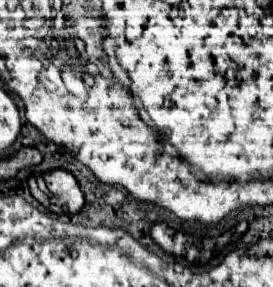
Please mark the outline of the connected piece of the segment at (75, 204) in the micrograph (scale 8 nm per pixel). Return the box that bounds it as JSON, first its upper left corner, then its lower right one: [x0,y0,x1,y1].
[40,169,84,213]

